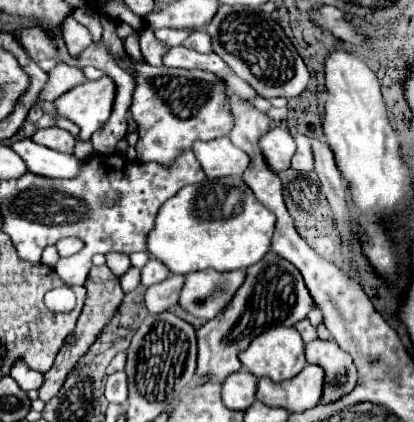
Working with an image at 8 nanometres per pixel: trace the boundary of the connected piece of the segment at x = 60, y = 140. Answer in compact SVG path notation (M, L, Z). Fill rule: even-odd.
M46 128L46 130L38 130L32 140L36 144L42 144L46 148L58 150L62 154L74 154L74 144L76 138L68 132L68 130L60 130L60 128Z

